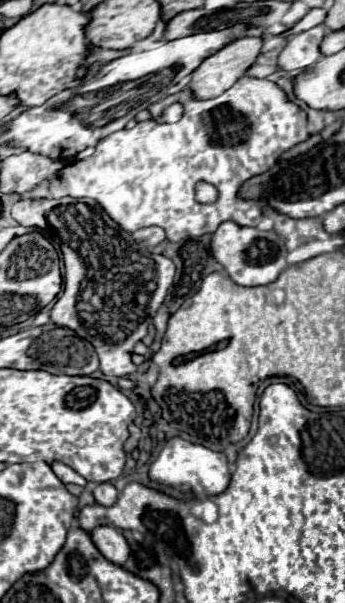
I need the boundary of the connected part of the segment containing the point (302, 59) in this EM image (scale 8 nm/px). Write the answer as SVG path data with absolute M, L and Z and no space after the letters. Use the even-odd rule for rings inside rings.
M318 25L300 35L294 35L280 53L278 65L284 71L300 71L314 65L318 59L322 59L320 43L326 37L326 31L328 31L326 25Z

